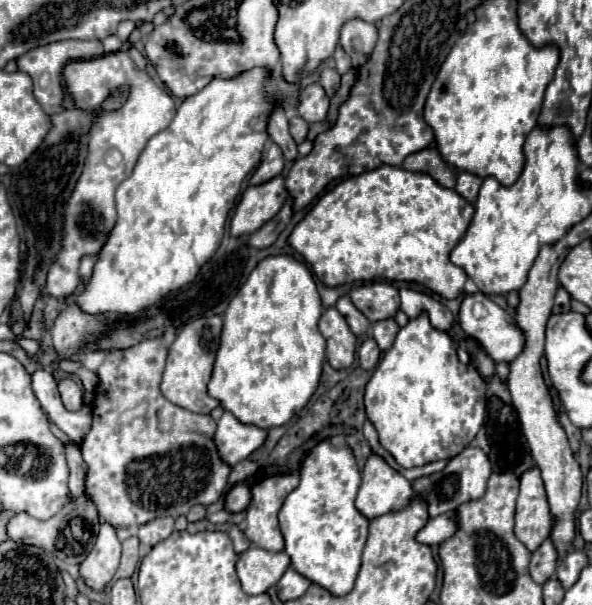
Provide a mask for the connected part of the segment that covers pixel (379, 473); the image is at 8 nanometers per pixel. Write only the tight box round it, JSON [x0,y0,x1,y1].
[355,454,411,520]

